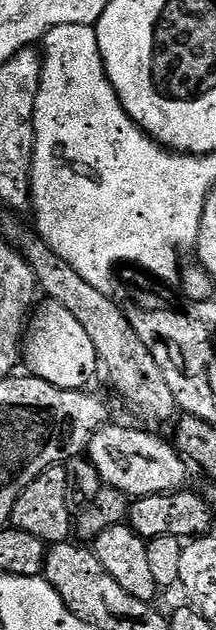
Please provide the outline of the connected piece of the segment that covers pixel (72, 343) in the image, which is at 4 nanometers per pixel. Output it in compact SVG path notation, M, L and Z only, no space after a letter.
M45 303L39 309L32 314L23 338L23 365L32 376L59 389L84 390L85 384L99 373L95 347L91 347L87 331L83 331L79 319L63 307Z

